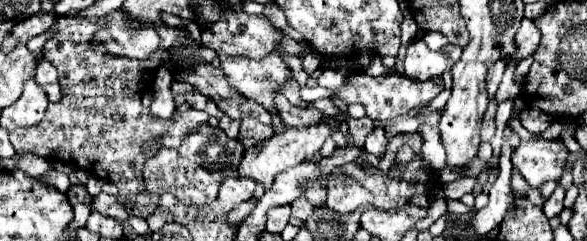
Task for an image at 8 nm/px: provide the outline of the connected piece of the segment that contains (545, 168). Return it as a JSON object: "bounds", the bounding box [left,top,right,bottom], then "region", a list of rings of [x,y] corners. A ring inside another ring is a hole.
{"bounds":[512,142,568,186],"region":[[[520,142],[512,150],[512,166],[524,176],[530,186],[540,186],[548,180],[558,180],[568,162],[568,150],[562,142]]]}

